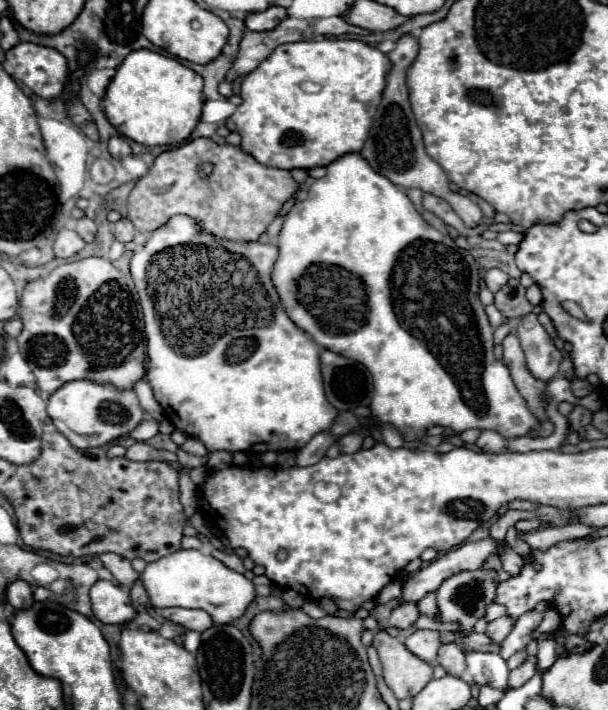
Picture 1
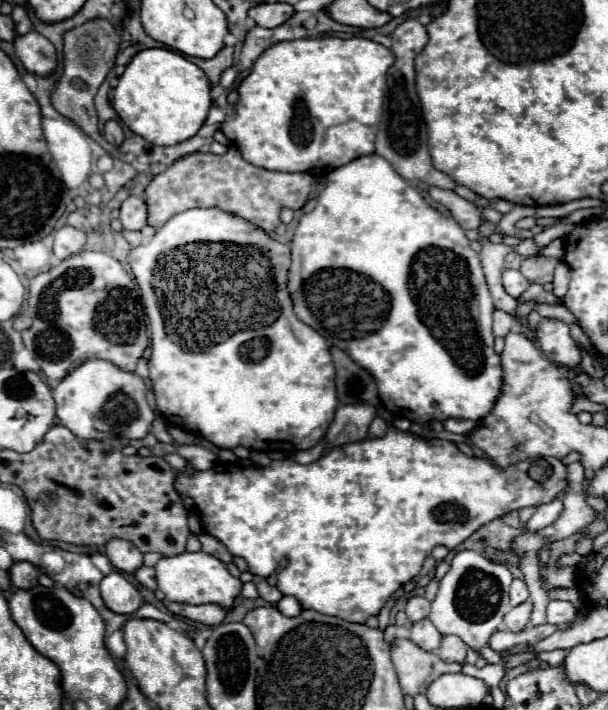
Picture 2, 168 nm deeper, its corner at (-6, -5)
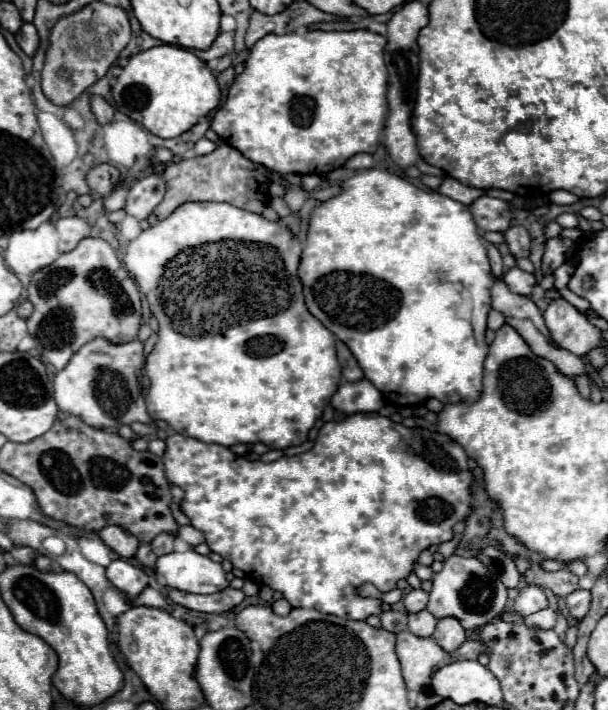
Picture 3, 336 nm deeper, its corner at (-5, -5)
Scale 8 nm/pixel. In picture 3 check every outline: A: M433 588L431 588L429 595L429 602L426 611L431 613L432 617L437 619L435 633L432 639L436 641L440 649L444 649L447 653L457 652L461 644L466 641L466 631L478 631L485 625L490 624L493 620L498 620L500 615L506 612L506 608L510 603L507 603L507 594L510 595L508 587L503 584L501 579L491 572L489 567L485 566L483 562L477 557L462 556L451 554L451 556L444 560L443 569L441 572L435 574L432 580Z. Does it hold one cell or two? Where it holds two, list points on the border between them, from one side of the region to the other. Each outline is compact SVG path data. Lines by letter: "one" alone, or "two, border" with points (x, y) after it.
A: two, border (437, 620), (445, 616), (452, 616), (466, 630)

